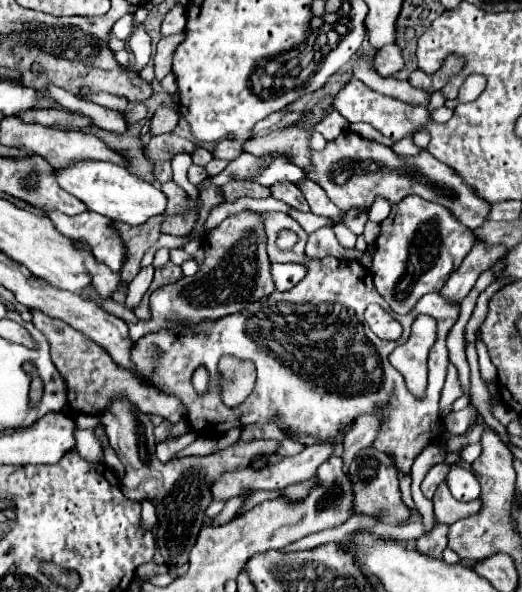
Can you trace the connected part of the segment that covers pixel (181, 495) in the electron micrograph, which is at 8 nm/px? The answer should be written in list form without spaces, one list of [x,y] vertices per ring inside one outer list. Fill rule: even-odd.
[[[116,400],[112,402],[110,410],[100,416],[100,422],[106,426],[106,434],[110,438],[110,446],[116,450],[118,458],[126,466],[126,476],[120,482],[120,488],[126,498],[132,500],[150,500],[156,506],[158,514],[158,528],[156,528],[156,544],[164,558],[164,564],[174,574],[178,566],[188,562],[188,554],[196,544],[198,532],[206,518],[206,508],[210,506],[212,498],[212,484],[220,480],[226,472],[236,468],[248,468],[250,462],[258,456],[272,456],[278,450],[276,440],[252,440],[250,444],[242,444],[236,448],[226,448],[208,456],[182,456],[172,458],[170,462],[160,462],[156,456],[138,454],[134,450],[132,436],[126,434],[126,402]]]

